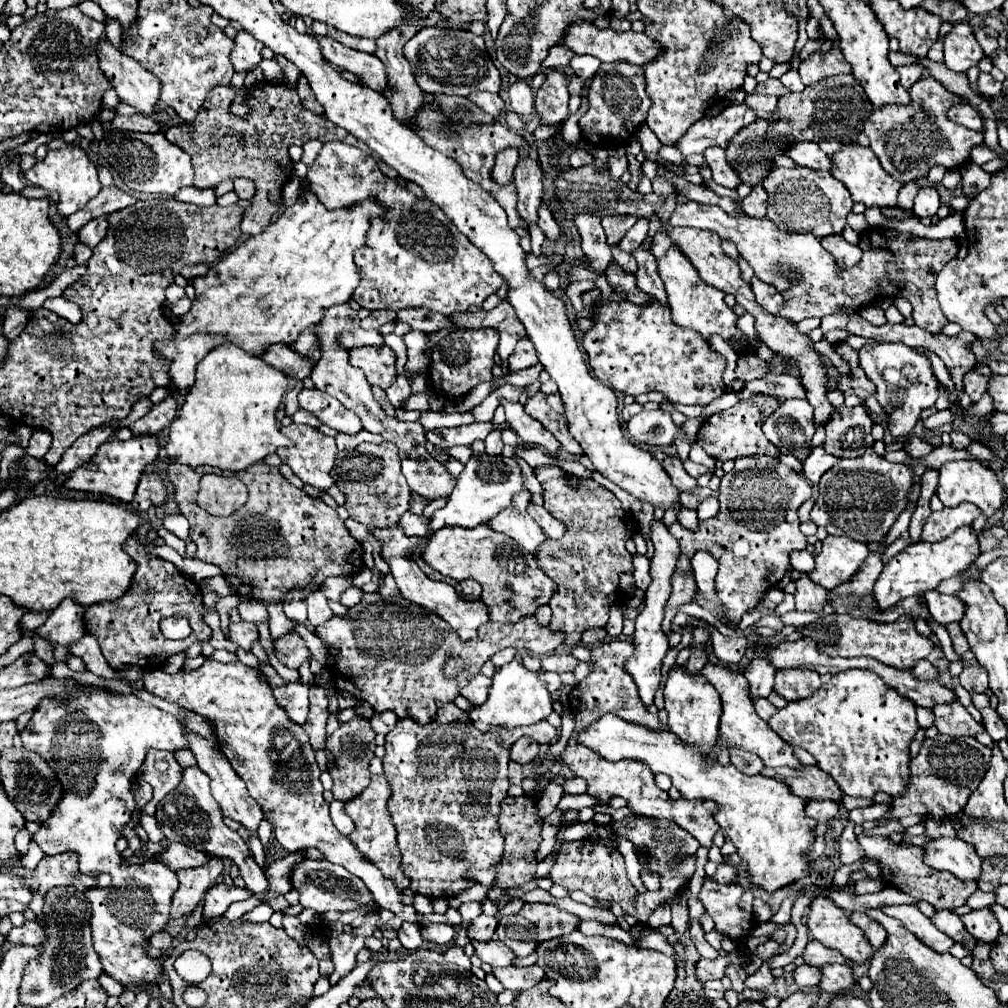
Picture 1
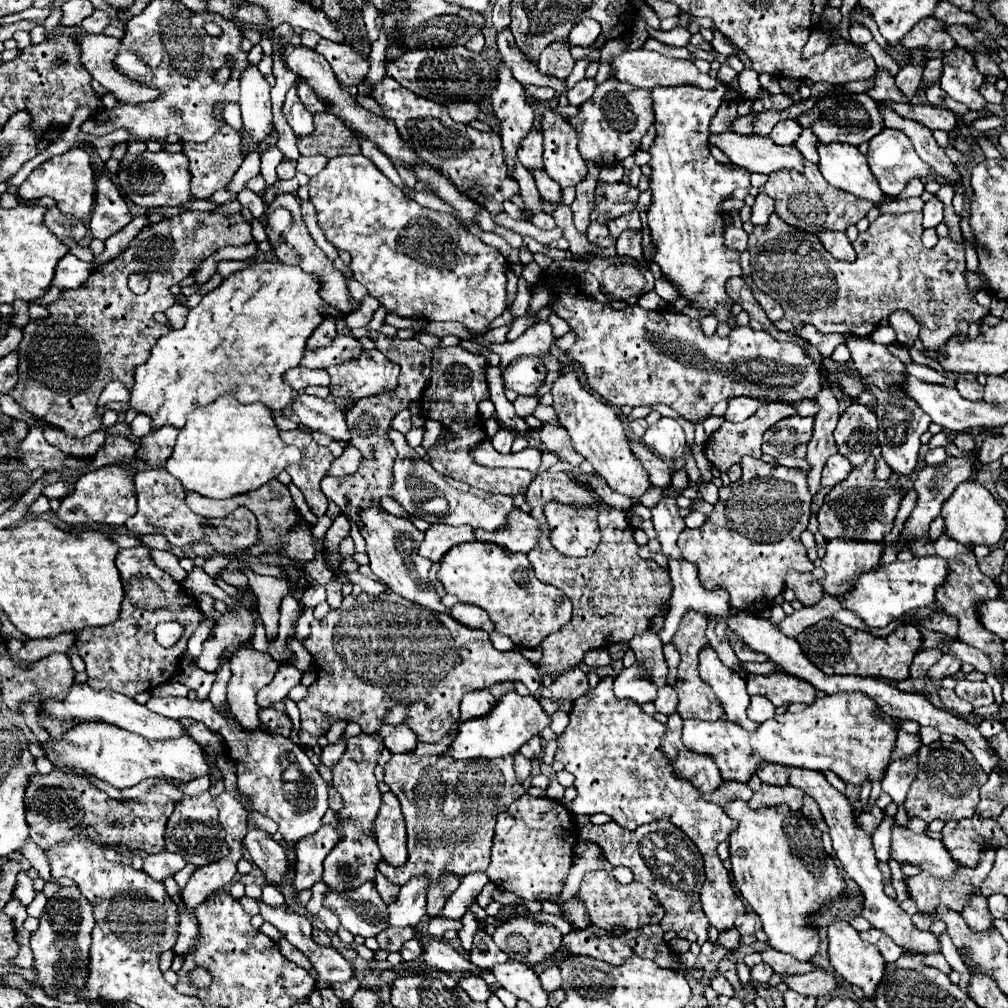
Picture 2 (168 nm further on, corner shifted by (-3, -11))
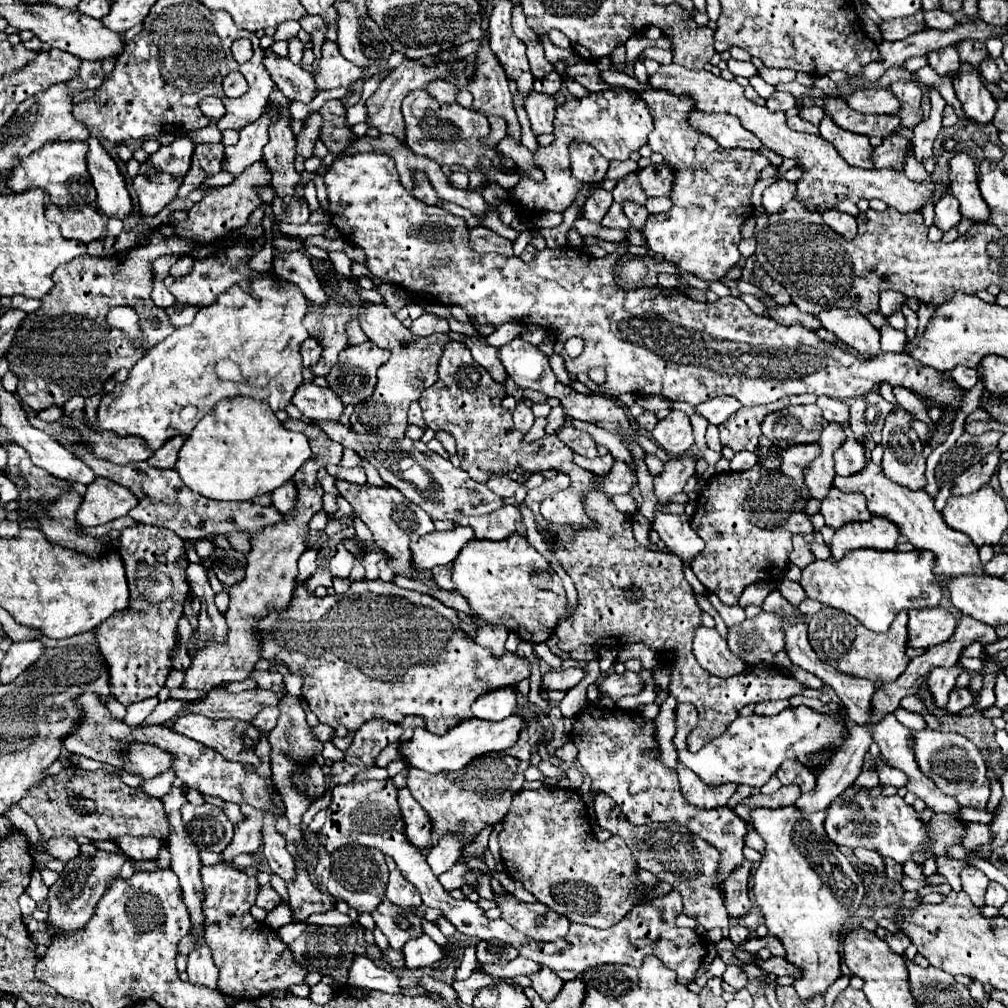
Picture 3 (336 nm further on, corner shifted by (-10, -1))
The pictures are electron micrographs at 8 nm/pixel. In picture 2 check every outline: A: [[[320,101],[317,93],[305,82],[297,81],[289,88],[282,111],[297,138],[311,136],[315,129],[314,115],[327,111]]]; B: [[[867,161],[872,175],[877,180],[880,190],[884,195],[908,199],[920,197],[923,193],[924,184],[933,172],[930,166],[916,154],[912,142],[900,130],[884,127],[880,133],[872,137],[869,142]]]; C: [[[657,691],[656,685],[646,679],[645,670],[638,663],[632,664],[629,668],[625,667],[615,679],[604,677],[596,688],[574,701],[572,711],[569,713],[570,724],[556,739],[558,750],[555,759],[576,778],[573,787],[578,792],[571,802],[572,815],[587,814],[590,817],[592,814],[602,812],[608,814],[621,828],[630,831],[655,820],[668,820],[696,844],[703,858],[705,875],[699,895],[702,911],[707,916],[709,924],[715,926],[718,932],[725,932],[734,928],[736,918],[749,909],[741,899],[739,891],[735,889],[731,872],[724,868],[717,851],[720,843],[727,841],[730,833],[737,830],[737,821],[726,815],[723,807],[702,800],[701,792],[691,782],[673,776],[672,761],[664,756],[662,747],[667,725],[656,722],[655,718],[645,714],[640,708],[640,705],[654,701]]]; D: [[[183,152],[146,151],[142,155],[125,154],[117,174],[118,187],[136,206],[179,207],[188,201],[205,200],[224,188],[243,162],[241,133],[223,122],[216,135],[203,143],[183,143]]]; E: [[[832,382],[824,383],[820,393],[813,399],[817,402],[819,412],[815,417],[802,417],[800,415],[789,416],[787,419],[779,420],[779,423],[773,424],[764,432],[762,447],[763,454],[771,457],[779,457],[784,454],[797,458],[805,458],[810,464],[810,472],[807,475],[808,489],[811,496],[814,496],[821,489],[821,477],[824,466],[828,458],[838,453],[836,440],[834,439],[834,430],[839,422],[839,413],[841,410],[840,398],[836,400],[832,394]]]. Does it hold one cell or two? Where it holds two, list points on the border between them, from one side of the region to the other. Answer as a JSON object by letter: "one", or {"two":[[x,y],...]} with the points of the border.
{"A":{"two":[[295,85],[295,93],[299,101],[313,115]]},"B":{"two":[[923,181],[919,178],[912,178],[899,192],[898,197]]},"C":{"two":[[613,679],[613,693],[620,699],[632,699],[639,705]]},"D":{"two":[[183,152],[188,160],[188,171],[190,174],[189,192],[193,199]]},"E":{"two":[[813,417],[812,432],[806,446],[805,457]]}}

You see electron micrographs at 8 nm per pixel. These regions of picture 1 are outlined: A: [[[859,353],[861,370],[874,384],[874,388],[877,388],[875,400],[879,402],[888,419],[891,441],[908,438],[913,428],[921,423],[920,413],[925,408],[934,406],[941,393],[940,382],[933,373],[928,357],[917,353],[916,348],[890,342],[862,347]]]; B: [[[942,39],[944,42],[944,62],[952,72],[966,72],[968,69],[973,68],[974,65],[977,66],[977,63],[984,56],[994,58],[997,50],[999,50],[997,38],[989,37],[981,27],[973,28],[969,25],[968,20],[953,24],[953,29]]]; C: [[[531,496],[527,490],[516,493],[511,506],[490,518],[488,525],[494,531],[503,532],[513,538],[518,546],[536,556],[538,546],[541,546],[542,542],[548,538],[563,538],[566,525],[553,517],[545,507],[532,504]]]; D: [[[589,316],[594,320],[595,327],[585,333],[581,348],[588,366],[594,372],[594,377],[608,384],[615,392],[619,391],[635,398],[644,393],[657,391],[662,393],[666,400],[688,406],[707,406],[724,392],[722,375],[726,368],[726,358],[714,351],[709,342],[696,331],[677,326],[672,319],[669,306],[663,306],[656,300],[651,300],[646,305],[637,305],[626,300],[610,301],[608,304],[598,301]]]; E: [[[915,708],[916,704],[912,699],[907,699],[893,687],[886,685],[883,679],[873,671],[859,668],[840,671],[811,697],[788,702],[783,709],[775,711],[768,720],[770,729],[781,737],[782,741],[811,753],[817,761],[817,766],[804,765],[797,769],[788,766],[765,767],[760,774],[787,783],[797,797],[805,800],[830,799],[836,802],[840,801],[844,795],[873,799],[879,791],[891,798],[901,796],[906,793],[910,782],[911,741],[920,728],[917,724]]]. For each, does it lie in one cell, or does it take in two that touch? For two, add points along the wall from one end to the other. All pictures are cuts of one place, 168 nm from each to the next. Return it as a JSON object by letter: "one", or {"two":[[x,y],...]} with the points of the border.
{"A":"one","B":{"two":[[974,28],[975,37],[985,55]]},"C":{"two":[[531,503],[527,506],[526,511],[548,537]]},"D":"one","E":{"two":[[815,766],[821,768],[844,794]]}}

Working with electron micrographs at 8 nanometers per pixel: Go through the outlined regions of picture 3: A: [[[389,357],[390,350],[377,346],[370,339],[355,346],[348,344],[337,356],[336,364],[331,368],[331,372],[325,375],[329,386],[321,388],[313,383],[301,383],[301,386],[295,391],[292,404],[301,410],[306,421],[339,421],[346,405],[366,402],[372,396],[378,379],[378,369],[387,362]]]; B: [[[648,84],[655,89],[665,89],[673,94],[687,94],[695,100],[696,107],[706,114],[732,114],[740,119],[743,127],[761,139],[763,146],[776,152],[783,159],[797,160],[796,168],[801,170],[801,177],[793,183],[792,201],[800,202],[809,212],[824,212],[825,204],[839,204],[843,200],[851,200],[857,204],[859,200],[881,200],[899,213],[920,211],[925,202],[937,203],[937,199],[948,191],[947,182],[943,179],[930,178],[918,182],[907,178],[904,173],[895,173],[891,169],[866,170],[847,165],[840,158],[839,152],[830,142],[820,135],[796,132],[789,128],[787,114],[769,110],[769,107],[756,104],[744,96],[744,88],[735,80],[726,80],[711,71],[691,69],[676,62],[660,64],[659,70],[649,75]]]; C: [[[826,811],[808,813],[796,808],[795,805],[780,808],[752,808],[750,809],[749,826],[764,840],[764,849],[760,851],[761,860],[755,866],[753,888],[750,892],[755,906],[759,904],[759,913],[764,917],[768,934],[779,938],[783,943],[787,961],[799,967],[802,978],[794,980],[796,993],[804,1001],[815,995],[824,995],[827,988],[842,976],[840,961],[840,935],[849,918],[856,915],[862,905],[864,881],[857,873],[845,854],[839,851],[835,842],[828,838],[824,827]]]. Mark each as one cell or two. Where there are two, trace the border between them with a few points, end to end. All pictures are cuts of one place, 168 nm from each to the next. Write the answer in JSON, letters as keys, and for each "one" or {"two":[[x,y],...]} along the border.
{"A":{"two":[[327,387],[337,396],[346,404]]},"B":"one","C":"one"}

